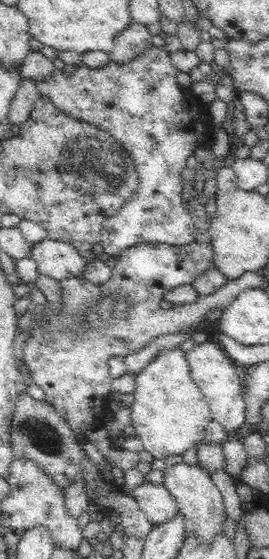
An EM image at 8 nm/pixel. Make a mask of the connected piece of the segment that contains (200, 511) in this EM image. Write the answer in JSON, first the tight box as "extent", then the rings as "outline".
{"extent":[162,459,224,539],"outline":[[[173,459],[162,468],[162,486],[176,499],[179,515],[198,531],[202,539],[209,539],[218,525],[221,525],[224,504],[218,488],[214,485],[211,472],[200,465],[188,465],[180,459]]]}

